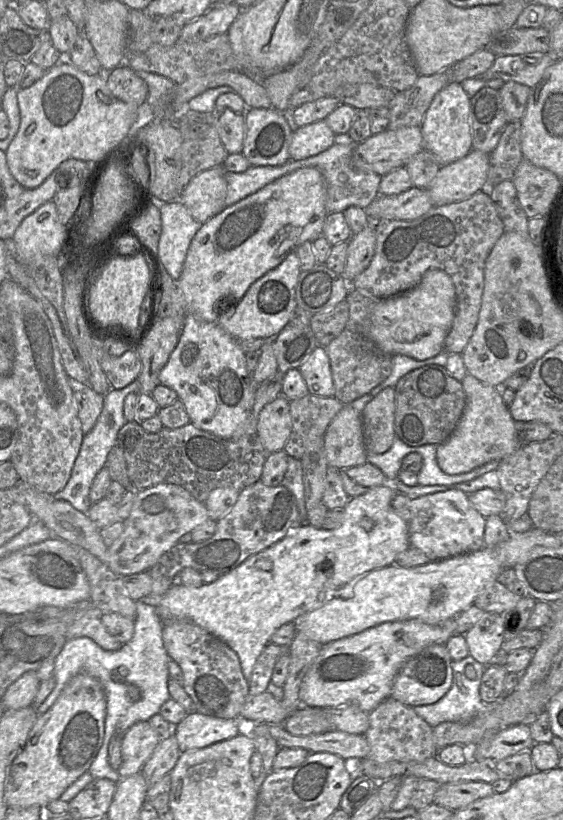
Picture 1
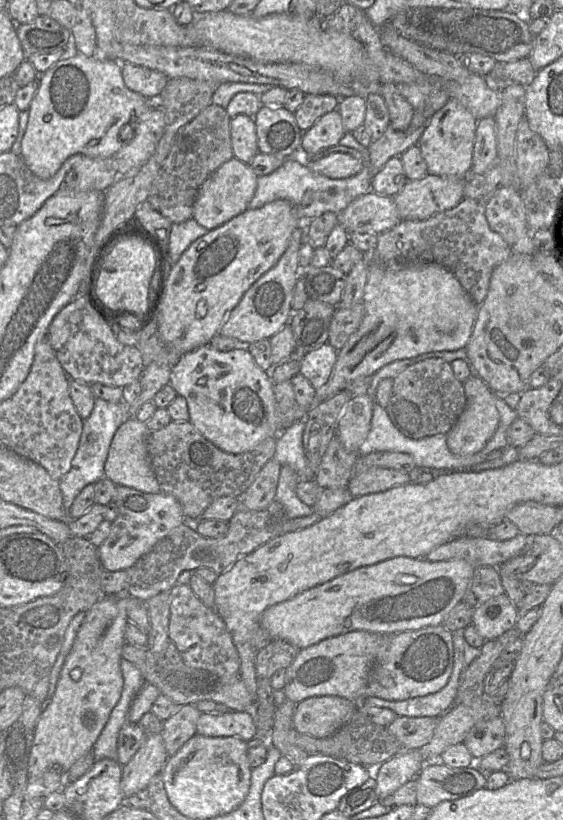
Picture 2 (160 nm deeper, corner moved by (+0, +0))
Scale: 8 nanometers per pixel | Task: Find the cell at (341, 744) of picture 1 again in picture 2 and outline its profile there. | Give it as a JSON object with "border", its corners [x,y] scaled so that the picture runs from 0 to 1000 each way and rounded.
{"border":[[[707,873],[687,889],[710,905],[714,913],[730,915],[758,907],[778,882],[780,874]]]}

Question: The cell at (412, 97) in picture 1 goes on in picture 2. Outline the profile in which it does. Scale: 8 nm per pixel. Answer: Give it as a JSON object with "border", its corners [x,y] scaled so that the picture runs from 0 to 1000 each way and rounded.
{"border":[[[735,134],[730,150],[721,159],[710,160],[691,152],[673,170],[661,172],[654,183],[664,212],[677,207],[693,193],[709,191],[726,179],[742,176],[762,143]]]}

